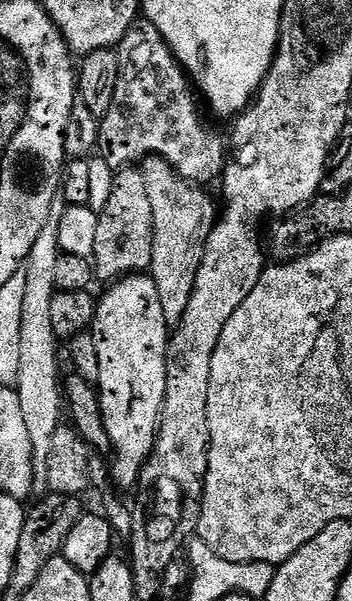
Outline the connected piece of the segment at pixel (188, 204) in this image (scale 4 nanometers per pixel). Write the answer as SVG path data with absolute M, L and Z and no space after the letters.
M148 156L142 161L146 178L146 190L150 193L150 207L154 209L154 242L152 243L152 267L150 275L158 286L158 299L162 302L162 314L170 326L180 323L190 294L194 294L194 278L198 278L198 266L206 250L206 238L210 238L212 225L218 219L218 208L212 205L203 187L181 178L161 156Z

